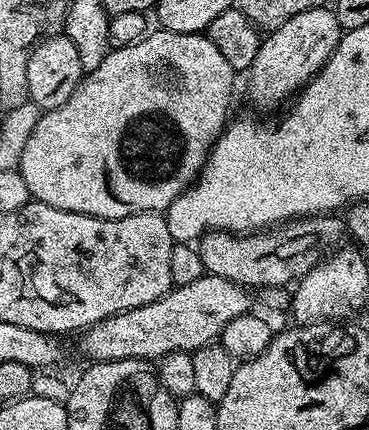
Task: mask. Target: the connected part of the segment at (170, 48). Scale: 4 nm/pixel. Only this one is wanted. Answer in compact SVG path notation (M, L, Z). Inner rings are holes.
M152 30L130 46L111 49L106 58L102 58L98 70L87 73L74 90L74 94L70 94L70 98L66 98L62 106L49 108L41 115L38 126L34 126L34 134L30 134L30 139L26 141L26 150L22 150L18 170L26 180L26 186L30 186L32 200L46 206L54 206L58 210L70 210L74 214L86 214L107 220L126 218L136 212L163 213L174 202L174 198L185 192L204 169L204 163L208 161L208 151L230 119L228 107L232 104L232 87L235 86L236 80L237 73L233 72L230 62L226 62L226 57L218 51L218 46L210 42L208 35L198 32L178 34Z

